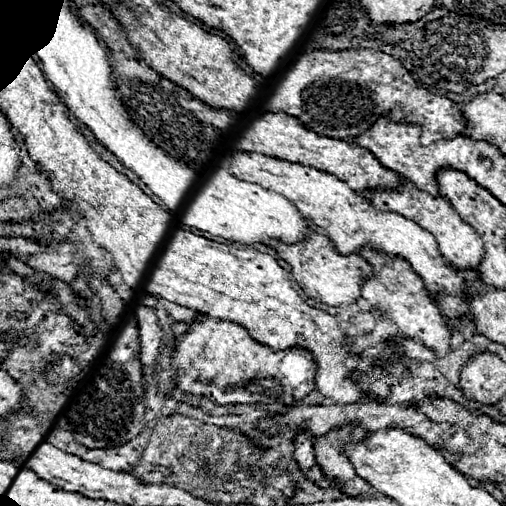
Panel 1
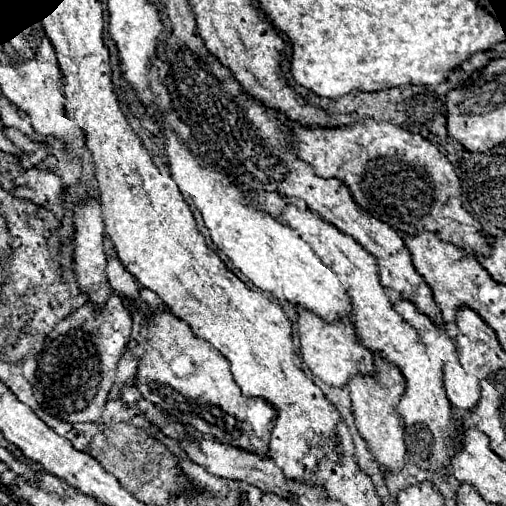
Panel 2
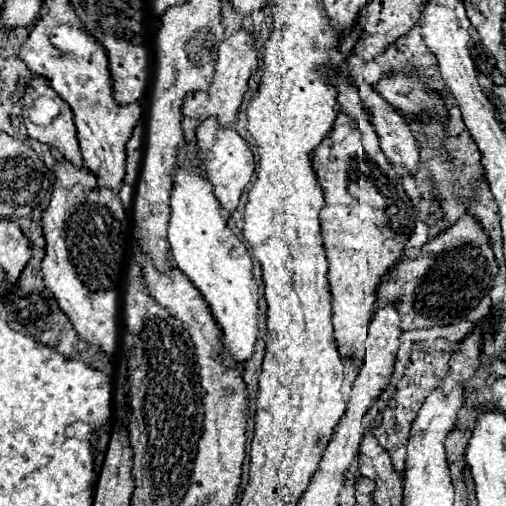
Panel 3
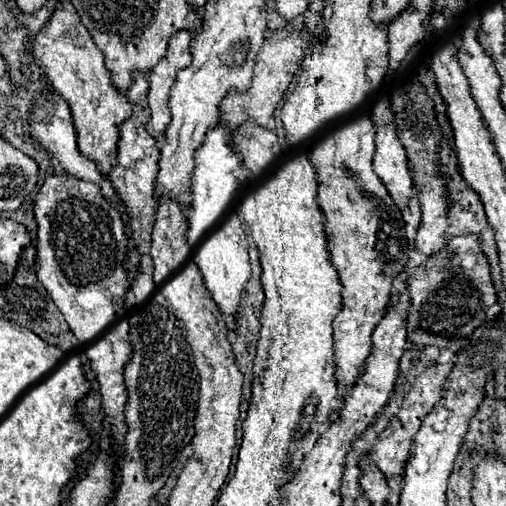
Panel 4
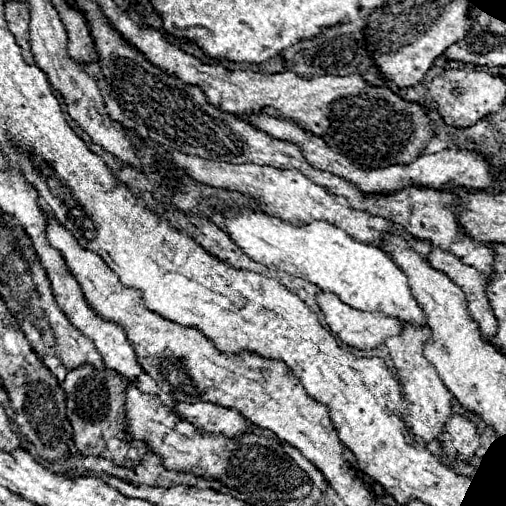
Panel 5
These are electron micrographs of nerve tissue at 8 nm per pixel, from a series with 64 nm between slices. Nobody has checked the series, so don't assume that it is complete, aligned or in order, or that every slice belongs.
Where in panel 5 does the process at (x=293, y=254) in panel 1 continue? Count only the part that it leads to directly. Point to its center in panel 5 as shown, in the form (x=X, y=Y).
(x=360, y=330)

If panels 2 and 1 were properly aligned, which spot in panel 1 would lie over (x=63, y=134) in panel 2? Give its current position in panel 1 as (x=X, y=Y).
(x=21, y=190)

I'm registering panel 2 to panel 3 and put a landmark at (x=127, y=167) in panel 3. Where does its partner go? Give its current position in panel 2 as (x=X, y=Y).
(x=418, y=273)

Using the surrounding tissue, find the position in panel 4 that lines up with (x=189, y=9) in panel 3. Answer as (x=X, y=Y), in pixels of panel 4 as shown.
(x=223, y=13)

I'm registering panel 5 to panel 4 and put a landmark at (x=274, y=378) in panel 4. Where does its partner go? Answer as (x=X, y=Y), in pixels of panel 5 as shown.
(x=124, y=204)

